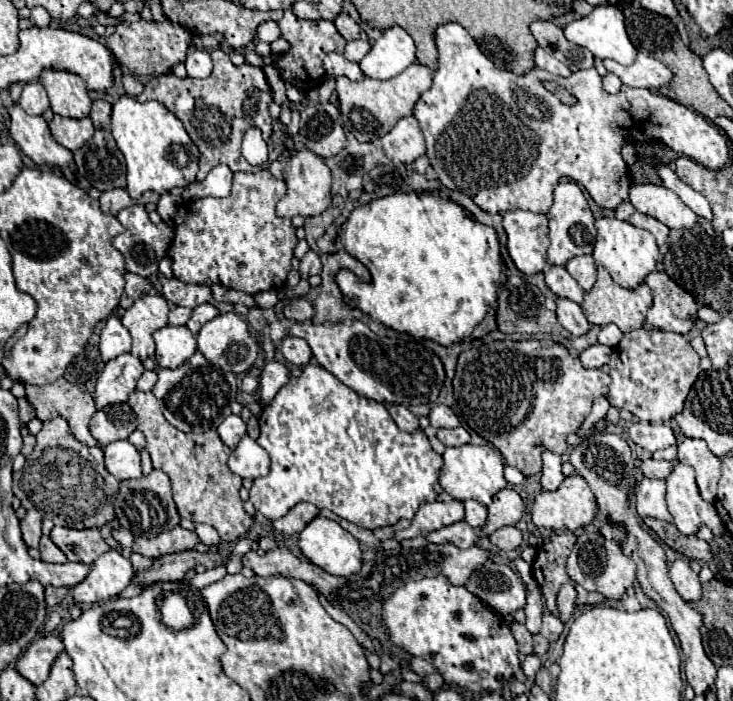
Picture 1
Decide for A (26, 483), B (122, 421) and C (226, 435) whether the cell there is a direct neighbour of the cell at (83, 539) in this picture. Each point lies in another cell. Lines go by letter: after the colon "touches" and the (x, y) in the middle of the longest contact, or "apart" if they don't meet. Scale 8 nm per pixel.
A: touches (76, 528)
B: apart
C: apart

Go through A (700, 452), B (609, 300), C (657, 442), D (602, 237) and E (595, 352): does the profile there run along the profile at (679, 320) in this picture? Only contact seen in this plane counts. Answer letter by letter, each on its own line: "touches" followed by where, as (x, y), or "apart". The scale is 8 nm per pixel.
A: apart
B: touches (651, 302)
C: apart
D: touches (648, 274)
E: apart

